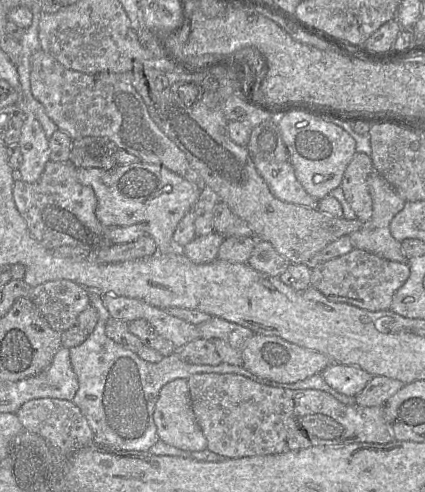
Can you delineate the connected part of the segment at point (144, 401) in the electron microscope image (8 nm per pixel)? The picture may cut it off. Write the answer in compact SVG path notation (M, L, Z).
M89 291L89 299L90 305L97 310L98 321L86 340L79 346L70 349L71 366L78 381L78 390L72 402L86 418L96 442L111 448L137 452L149 451L159 440L153 421L153 412L161 388L175 379L187 380L198 373L234 373L258 383L279 388L321 390L344 405L356 405L355 397L346 396L332 389L321 374L315 374L310 378L294 383L270 383L265 378L251 375L243 368L224 362L216 366L188 364L181 360L177 352L163 357L158 363L144 361L138 354L124 349L106 336L105 327L110 315L102 302L102 294Z

